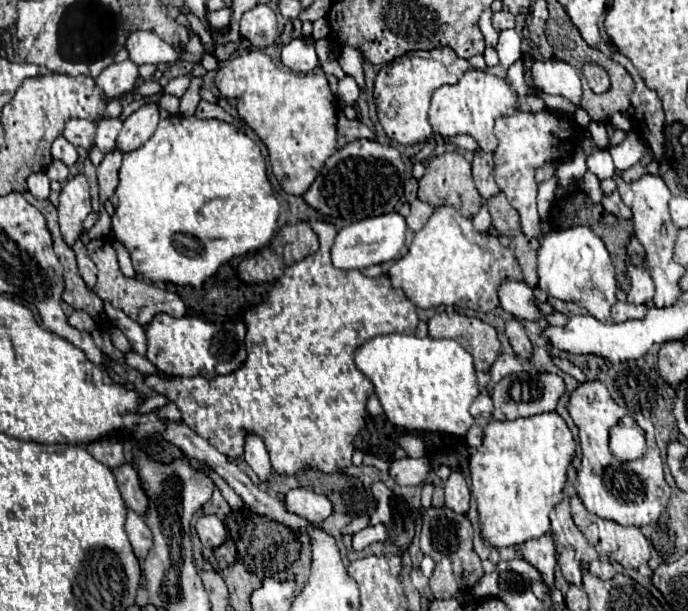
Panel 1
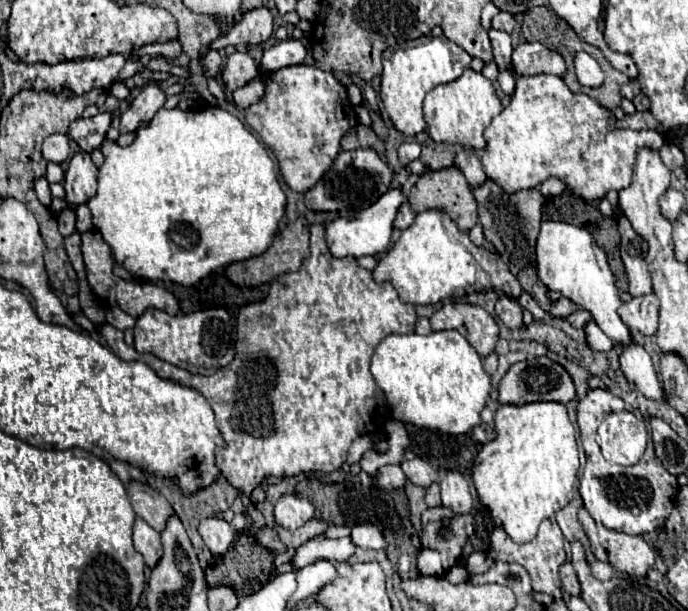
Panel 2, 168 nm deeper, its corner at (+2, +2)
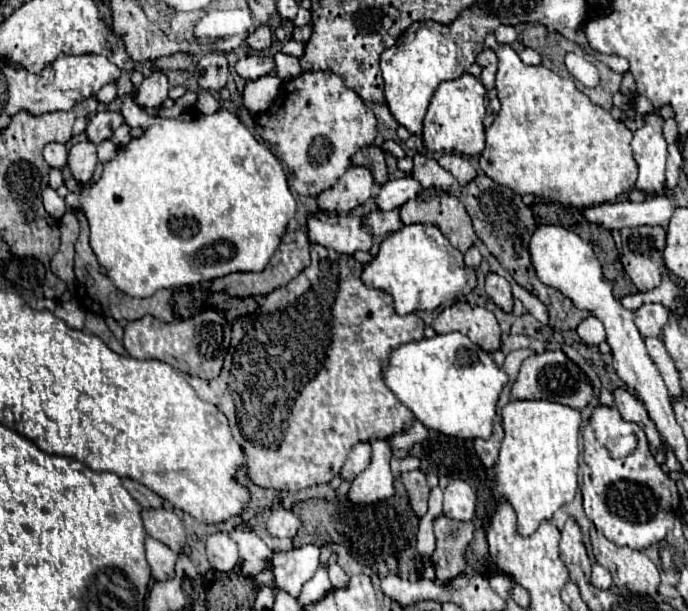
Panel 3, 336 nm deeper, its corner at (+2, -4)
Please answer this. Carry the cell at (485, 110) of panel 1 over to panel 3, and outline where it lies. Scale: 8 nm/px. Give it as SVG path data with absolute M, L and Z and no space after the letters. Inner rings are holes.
M462 74L456 80L442 82L434 92L424 116L424 146L432 152L460 152L466 156L482 154L484 150L484 118L486 118L486 88L472 74Z

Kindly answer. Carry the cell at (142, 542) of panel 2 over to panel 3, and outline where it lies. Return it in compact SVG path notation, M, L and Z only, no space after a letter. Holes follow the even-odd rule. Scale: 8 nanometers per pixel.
M146 536L146 560L152 570L154 580L168 580L174 576L176 554L162 542Z

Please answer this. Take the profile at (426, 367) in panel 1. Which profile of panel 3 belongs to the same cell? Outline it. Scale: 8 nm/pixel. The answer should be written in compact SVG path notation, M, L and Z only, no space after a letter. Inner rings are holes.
M460 332L438 334L392 350L382 376L392 394L414 412L426 428L454 438L490 438L498 396L508 376L494 366L492 356Z

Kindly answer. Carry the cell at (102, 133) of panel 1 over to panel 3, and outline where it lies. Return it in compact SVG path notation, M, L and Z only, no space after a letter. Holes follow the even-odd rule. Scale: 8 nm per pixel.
M128 96L128 98L122 98L120 114L124 116L124 122L130 128L144 128L144 134L140 138L132 138L126 146L122 146L118 150L118 156L104 164L104 172L102 172L100 180L92 186L82 188L82 194L80 194L80 204L88 218L88 224L90 224L90 246L94 250L98 262L108 270L108 276L112 278L112 282L122 292L126 292L134 298L148 298L160 288L194 286L194 284L208 282L208 280L214 280L214 278L220 278L220 276L226 276L232 272L262 272L266 268L266 264L270 262L274 250L278 248L288 220L296 212L296 200L290 194L282 164L276 160L276 156L264 144L260 144L246 130L246 126L228 110L218 110L218 112L206 116L206 114L198 114L198 110L192 108L192 110L186 110L186 114L178 116L178 118L160 118L160 116L148 116L134 102L134 98Z

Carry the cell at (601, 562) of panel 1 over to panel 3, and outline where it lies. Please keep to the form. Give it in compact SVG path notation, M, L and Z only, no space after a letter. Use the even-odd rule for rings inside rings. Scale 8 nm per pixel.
M600 564L592 566L592 584L600 590L608 590L612 586L612 576L606 568L602 568Z

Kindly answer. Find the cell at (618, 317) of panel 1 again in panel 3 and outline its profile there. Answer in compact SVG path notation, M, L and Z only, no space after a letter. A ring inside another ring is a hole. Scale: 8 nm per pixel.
M644 304L634 312L634 324L644 338L658 338L668 320L668 308L662 304Z

